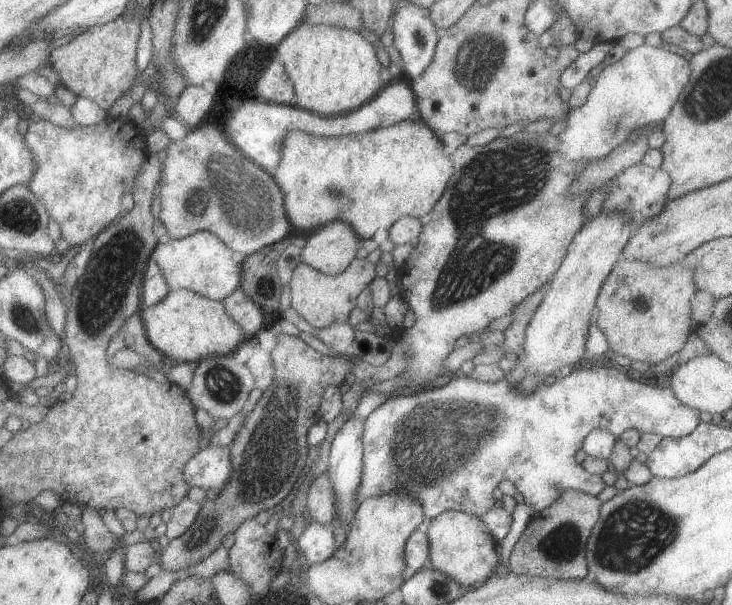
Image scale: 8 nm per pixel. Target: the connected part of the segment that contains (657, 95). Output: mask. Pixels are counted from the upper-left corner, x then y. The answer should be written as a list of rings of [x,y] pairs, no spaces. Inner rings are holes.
[[[644,44],[630,49],[625,56],[602,70],[592,84],[585,104],[582,107],[570,109],[567,114],[567,127],[559,134],[559,153],[567,160],[592,161],[609,155],[619,144],[622,144],[636,130],[647,125],[666,120],[674,103],[687,85],[691,75],[690,61],[676,53],[661,47]]]

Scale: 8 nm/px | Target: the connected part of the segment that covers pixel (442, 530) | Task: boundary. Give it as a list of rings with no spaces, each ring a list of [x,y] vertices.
[[[460,511],[439,514],[431,520],[427,537],[430,543],[430,566],[444,571],[444,574],[456,581],[466,586],[477,586],[497,572],[500,562],[496,552],[497,542],[494,541],[494,537],[479,516]]]

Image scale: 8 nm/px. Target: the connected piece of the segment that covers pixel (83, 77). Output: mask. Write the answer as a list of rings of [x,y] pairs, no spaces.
[[[134,7],[137,16],[129,21],[122,15],[115,21],[104,26],[95,26],[83,30],[71,43],[56,48],[52,53],[50,64],[59,73],[63,84],[78,97],[86,97],[98,102],[107,111],[118,102],[118,98],[132,90],[138,75],[142,74],[139,67],[139,44],[145,33],[141,18],[141,7]]]

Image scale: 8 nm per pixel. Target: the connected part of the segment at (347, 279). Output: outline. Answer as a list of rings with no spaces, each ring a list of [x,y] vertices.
[[[356,259],[350,269],[339,275],[329,275],[306,262],[300,263],[291,282],[295,310],[316,330],[326,329],[335,322],[348,323],[359,306],[360,295],[378,278],[374,262]]]

